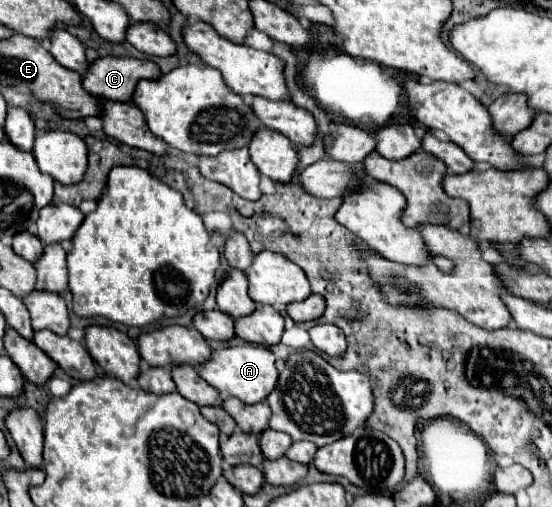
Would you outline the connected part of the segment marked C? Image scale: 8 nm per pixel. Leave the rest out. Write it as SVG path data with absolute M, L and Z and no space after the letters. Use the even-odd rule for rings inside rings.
M105 56L95 60L83 78L83 88L101 100L131 102L139 80L157 80L161 70L151 60Z

